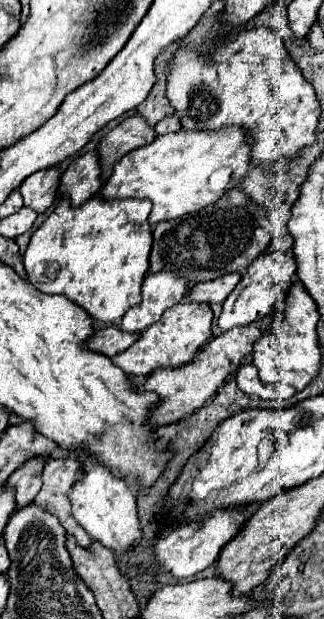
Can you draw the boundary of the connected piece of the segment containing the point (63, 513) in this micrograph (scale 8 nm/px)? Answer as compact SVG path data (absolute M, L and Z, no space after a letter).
M77 458L67 460L47 460L43 468L43 492L37 494L35 504L45 506L51 514L59 518L67 534L73 534L77 544L83 548L91 548L91 536L77 524L77 520L71 516L71 502L69 502L69 490L71 484L75 484L75 476L79 476L81 462Z

